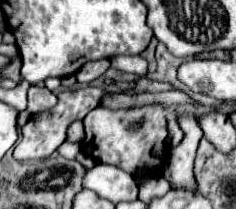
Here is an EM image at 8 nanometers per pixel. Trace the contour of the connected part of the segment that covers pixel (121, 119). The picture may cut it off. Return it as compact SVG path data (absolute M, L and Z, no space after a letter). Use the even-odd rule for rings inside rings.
M144 106L144 124L138 130L128 130L128 124L138 118L138 108L132 110L110 110L110 108L94 108L92 112L86 114L84 118L84 142L82 148L88 150L88 154L104 164L114 164L128 174L132 174L138 168L148 168L150 172L156 168L162 168L166 162L166 118L164 118L164 106Z

